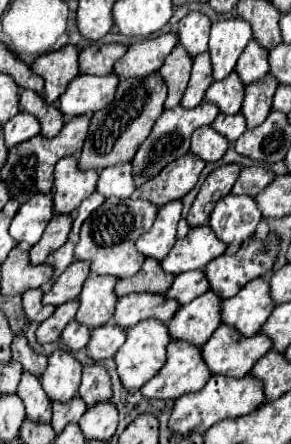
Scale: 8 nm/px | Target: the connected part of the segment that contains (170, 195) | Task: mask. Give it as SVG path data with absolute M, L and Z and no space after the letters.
M190 152L176 162L170 162L158 176L140 186L138 196L154 202L156 206L164 206L172 200L180 200L186 192L194 188L198 176L204 168L204 160L192 156Z

